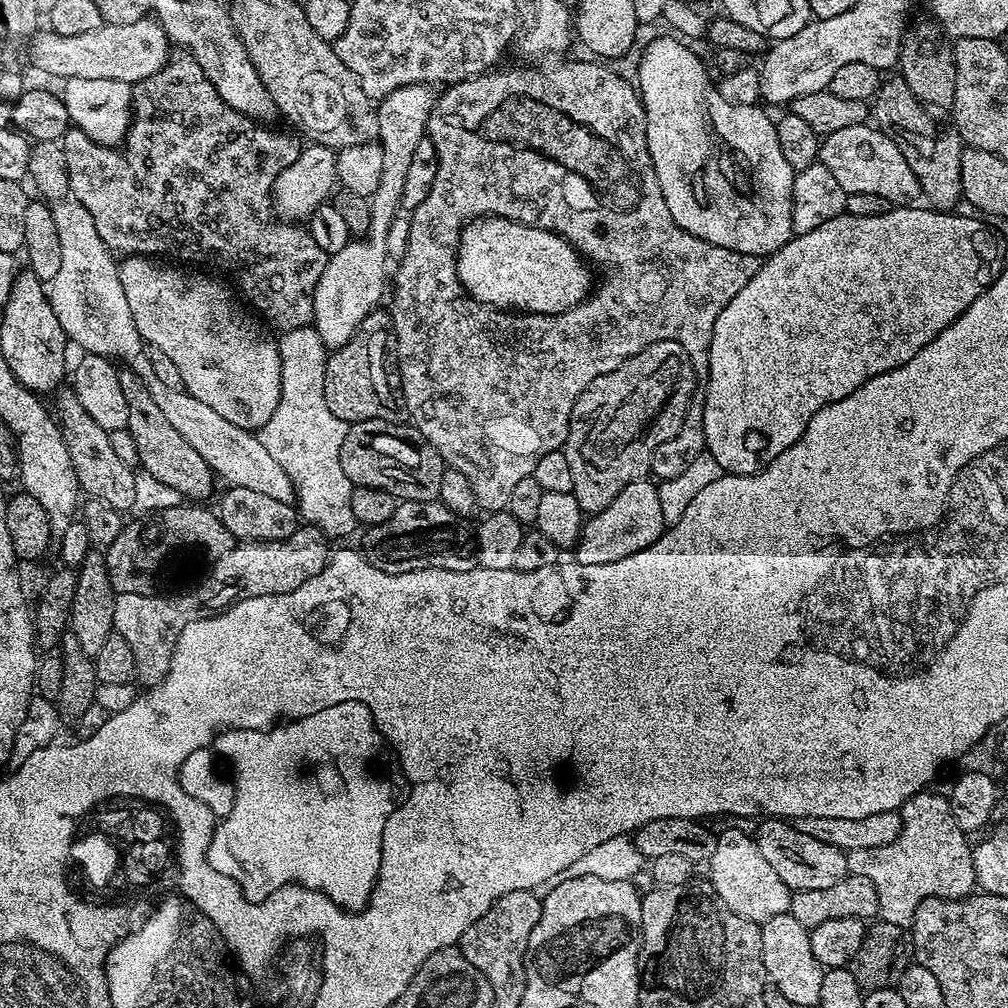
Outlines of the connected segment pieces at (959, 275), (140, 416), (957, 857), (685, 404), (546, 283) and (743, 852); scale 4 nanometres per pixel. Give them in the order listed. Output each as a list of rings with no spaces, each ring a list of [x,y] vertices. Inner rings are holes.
[[[893,206],[886,214],[873,216],[835,216],[830,218],[830,222],[822,222],[822,226],[808,231],[807,234],[793,235],[791,240],[784,241],[782,247],[761,263],[758,274],[754,274],[754,278],[750,278],[750,282],[746,282],[741,292],[726,305],[726,310],[718,314],[708,351],[708,385],[704,388],[702,401],[702,430],[705,449],[725,473],[753,476],[762,471],[778,458],[778,454],[782,454],[787,448],[794,446],[798,438],[802,438],[802,434],[808,429],[810,418],[814,418],[814,414],[818,414],[822,406],[838,402],[846,398],[846,394],[854,394],[854,390],[858,390],[858,386],[862,386],[867,380],[910,362],[910,358],[914,358],[914,354],[918,354],[922,346],[942,334],[946,326],[953,324],[972,305],[977,293],[991,286],[997,270],[1000,244],[987,223],[976,216],[957,216],[952,210],[916,207]]]
[[[124,370],[120,372],[120,385],[122,386],[122,398],[126,398],[126,414],[128,415],[127,430],[134,436],[135,445],[138,446],[139,467],[149,472],[158,482],[170,486],[170,490],[178,490],[181,498],[187,498],[192,502],[204,502],[212,492],[212,480],[214,473],[211,466],[170,426],[169,420],[162,414],[158,402],[150,394],[150,390],[141,382],[135,374]]]
[[[933,790],[914,794],[900,807],[901,832],[888,845],[874,849],[854,849],[847,853],[848,871],[853,876],[870,878],[878,890],[878,916],[881,921],[907,929],[914,910],[926,898],[947,896],[960,900],[977,891],[973,845],[958,826],[952,813],[952,801]]]
[[[663,340],[654,342],[646,350],[634,354],[618,370],[610,370],[586,390],[574,402],[570,414],[568,437],[562,451],[566,454],[566,462],[570,462],[570,475],[574,478],[572,493],[578,502],[580,511],[585,514],[601,512],[630,482],[643,480],[651,473],[652,455],[662,442],[674,438],[682,426],[690,405],[693,403],[692,391],[696,388],[698,373],[692,369],[689,355],[678,342]]]
[[[486,216],[469,220],[460,233],[460,246],[456,249],[456,269],[458,279],[468,295],[478,302],[489,304],[491,308],[515,310],[521,314],[537,312],[543,316],[553,316],[570,310],[575,304],[587,300],[594,288],[589,265],[568,240],[561,240],[556,232],[545,228],[533,228],[531,224],[520,224],[503,216]],[[544,240],[560,246],[560,280],[544,280]]]
[[[723,836],[716,841],[716,849],[706,862],[707,879],[716,896],[734,914],[747,920],[763,922],[778,914],[789,911],[792,907],[792,889],[778,878],[778,874],[762,858],[762,850],[758,850],[755,839],[748,836]],[[712,879],[712,880],[711,880]]]

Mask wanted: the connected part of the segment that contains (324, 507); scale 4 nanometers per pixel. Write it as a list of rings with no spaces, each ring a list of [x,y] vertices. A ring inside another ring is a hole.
[[[315,327],[293,328],[285,331],[281,336],[284,337],[279,337],[278,340],[282,362],[280,401],[274,414],[270,414],[270,422],[266,422],[258,430],[260,441],[262,446],[266,446],[267,453],[278,462],[278,466],[286,470],[286,474],[292,480],[292,485],[296,487],[295,507],[299,515],[307,523],[315,524],[329,538],[348,536],[358,528],[354,510],[350,510],[350,494],[354,486],[350,478],[346,478],[340,461],[340,451],[342,442],[348,433],[348,424],[339,420],[334,414],[330,414],[330,406],[326,406],[324,367],[329,353],[325,349],[322,338],[316,333]]]

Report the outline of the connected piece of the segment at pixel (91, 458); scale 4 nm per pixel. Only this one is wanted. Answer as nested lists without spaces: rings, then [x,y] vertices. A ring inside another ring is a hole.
[[[61,391],[55,397],[57,400],[54,412],[58,417],[60,433],[66,442],[66,450],[70,450],[70,462],[74,462],[74,474],[80,483],[80,491],[93,500],[108,503],[121,514],[127,513],[134,509],[136,472],[132,466],[118,458],[117,452],[110,446],[109,432],[102,430],[102,426],[98,426],[98,422],[94,422],[94,418],[86,414],[86,409],[76,397],[75,391],[67,391]]]

